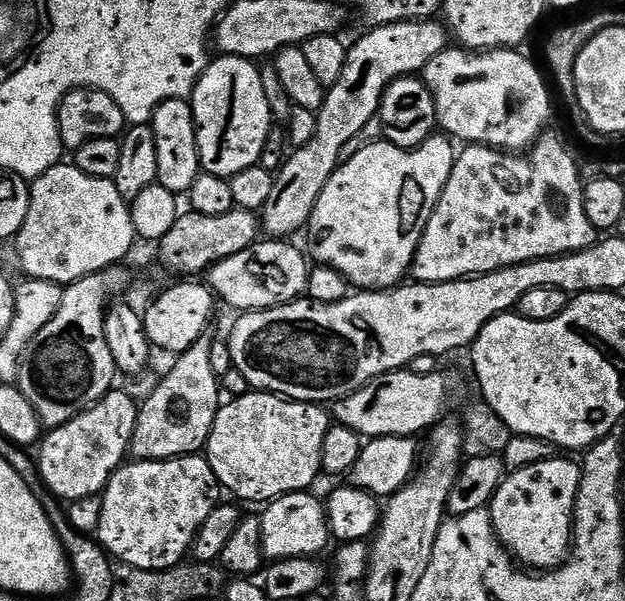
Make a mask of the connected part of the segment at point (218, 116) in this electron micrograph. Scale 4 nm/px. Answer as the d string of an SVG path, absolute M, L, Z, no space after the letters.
M218 55L194 84L194 126L198 160L205 172L231 178L262 160L264 143L272 131L268 95L264 95L262 69L251 58Z

